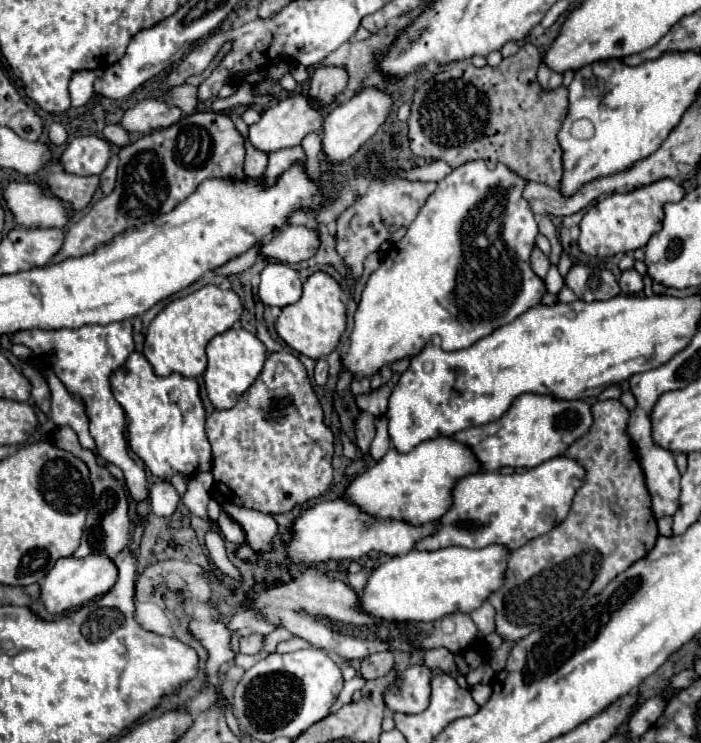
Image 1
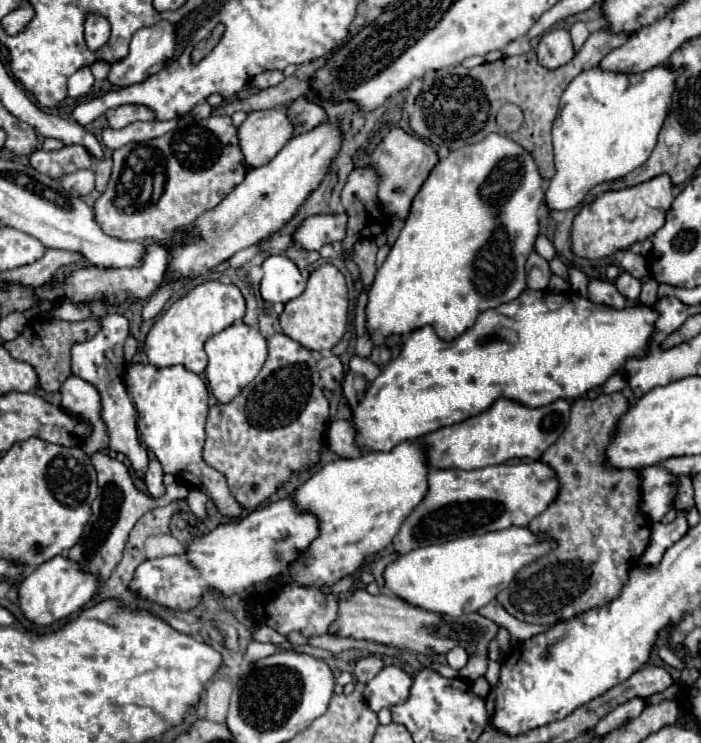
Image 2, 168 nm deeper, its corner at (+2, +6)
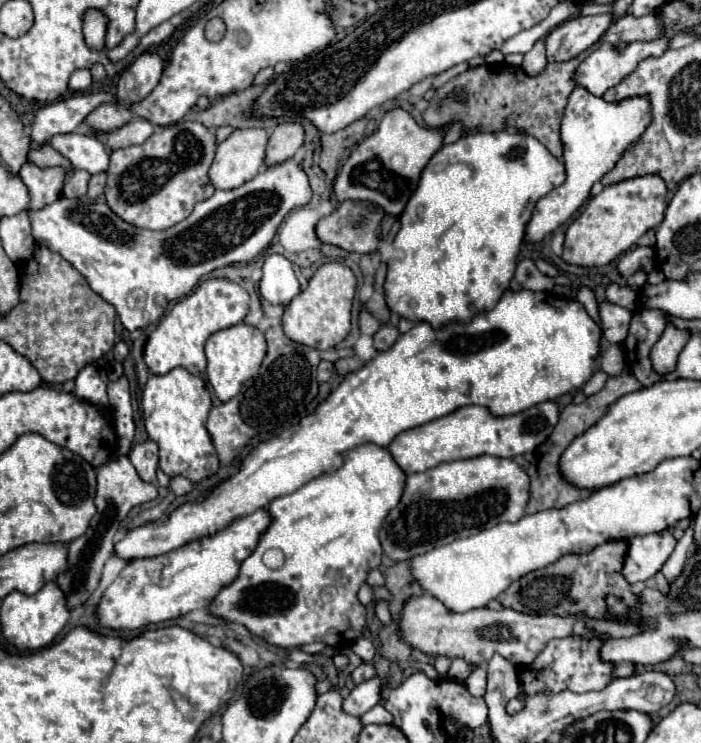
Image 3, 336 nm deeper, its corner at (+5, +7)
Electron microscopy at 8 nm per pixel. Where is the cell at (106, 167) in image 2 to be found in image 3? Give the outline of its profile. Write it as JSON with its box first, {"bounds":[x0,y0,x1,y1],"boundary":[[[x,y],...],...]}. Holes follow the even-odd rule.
{"bounds":[87,173,107,199],"boundary":[[[99,173],[99,175],[93,175],[91,181],[89,181],[89,191],[87,191],[87,197],[89,199],[97,199],[103,195],[103,189],[105,189],[105,181],[107,181],[107,175],[105,173]]]}

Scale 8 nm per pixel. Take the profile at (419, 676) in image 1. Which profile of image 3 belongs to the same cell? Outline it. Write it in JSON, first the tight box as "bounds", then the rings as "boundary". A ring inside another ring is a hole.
{"bounds":[343,677,385,717],"boundary":[[[379,677],[365,681],[363,685],[357,685],[343,701],[343,711],[355,717],[367,713],[371,707],[381,703],[381,687],[385,687],[385,681]]]}

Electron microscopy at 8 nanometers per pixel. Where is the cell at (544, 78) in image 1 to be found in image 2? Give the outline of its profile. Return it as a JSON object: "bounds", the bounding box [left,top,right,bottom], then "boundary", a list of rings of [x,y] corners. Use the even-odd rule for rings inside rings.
{"bounds":[536,28,574,70],"boundary":[[[556,28],[542,34],[536,44],[536,52],[538,52],[538,64],[548,70],[556,70],[568,64],[574,58],[574,48],[568,30]]]}

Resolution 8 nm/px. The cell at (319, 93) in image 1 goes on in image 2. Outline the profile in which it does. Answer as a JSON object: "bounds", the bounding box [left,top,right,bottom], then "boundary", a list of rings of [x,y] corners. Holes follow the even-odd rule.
{"bounds":[288,96,326,132],"boundary":[[[300,96],[292,102],[292,106],[288,108],[288,116],[290,116],[292,124],[304,132],[326,120],[326,112],[322,110],[322,106],[308,102],[304,96]]]}

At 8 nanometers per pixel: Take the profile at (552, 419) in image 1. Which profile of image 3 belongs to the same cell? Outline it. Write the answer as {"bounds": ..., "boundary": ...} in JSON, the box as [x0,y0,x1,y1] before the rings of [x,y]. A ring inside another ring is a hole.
{"bounds":[387,401,559,473],"boundary":[[[545,401],[533,405],[521,413],[509,417],[493,417],[487,409],[469,405],[461,407],[445,417],[433,419],[419,427],[401,431],[387,447],[393,461],[401,467],[403,473],[419,473],[423,469],[431,469],[443,461],[471,459],[479,455],[495,455],[495,457],[515,457],[537,449],[553,431],[555,421],[559,417],[559,409],[553,401]]]}

